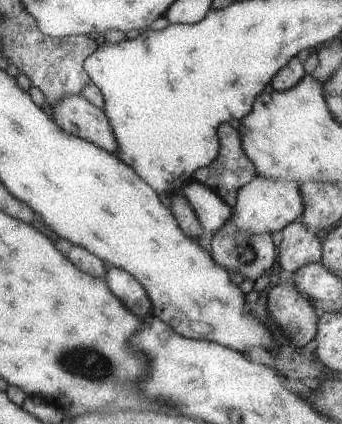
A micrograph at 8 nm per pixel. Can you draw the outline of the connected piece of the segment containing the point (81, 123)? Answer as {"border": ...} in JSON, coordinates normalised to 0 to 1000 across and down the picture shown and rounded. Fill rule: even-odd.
{"border":[[[234,222],[190,224],[137,252],[143,274],[184,309],[333,363],[342,333],[292,255],[260,245]]]}

